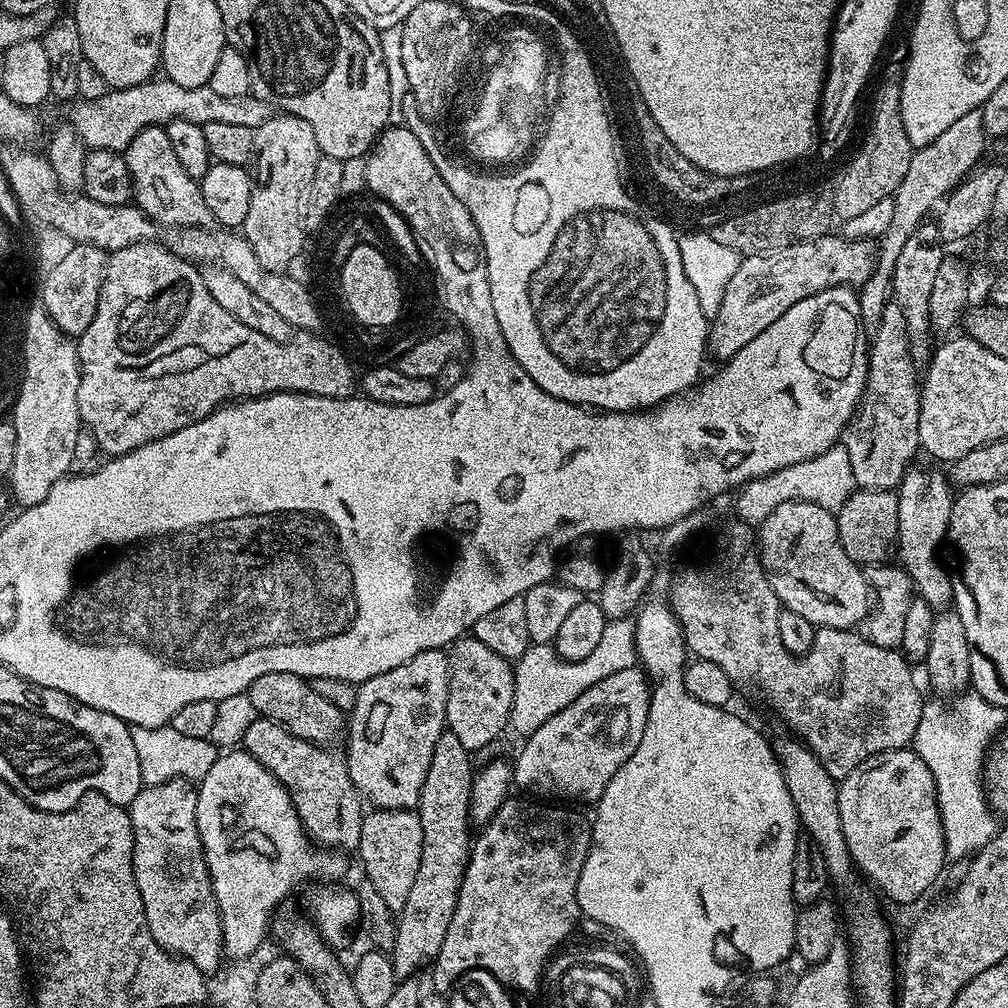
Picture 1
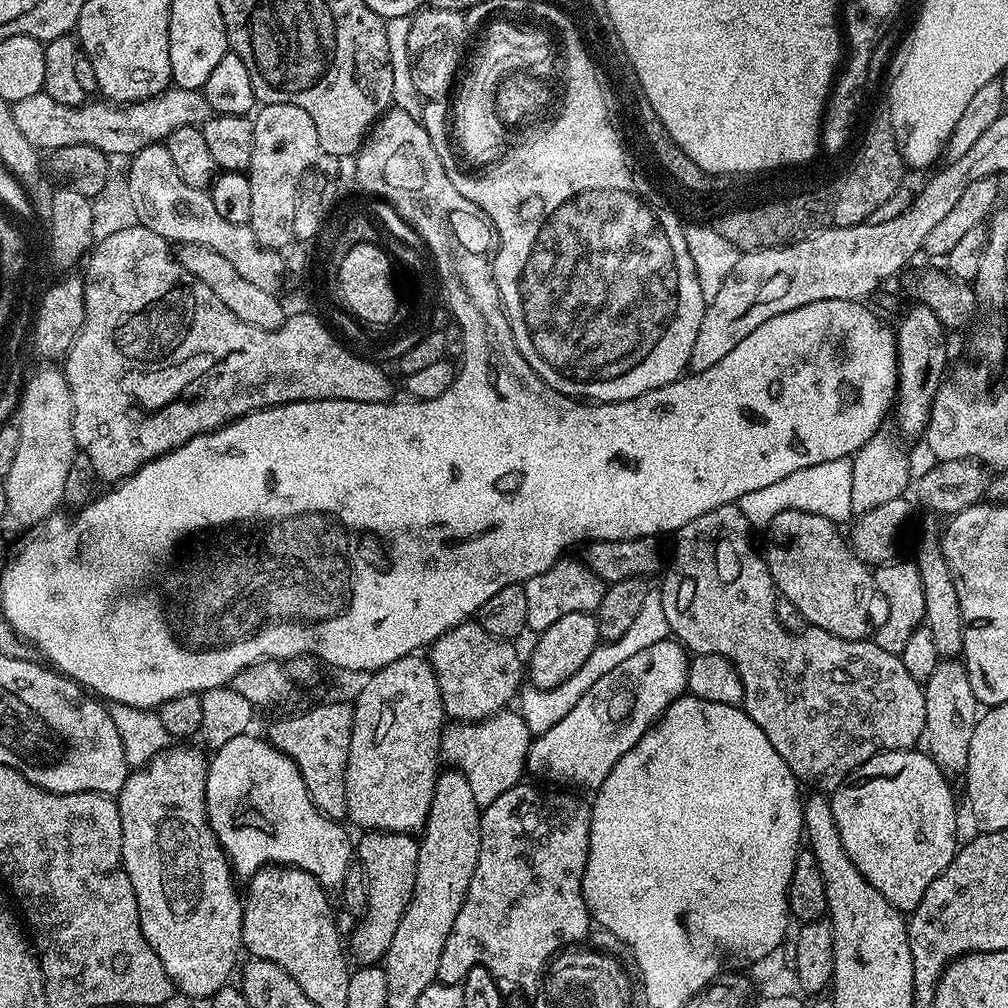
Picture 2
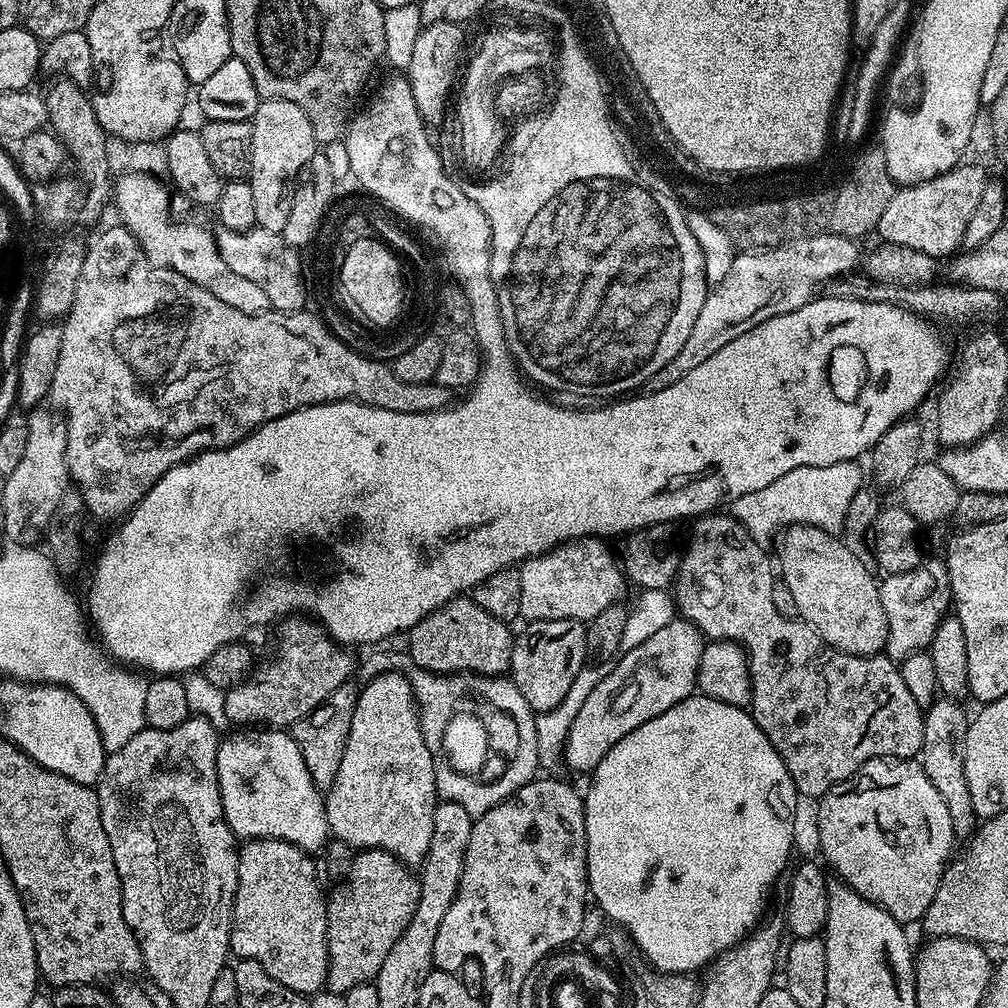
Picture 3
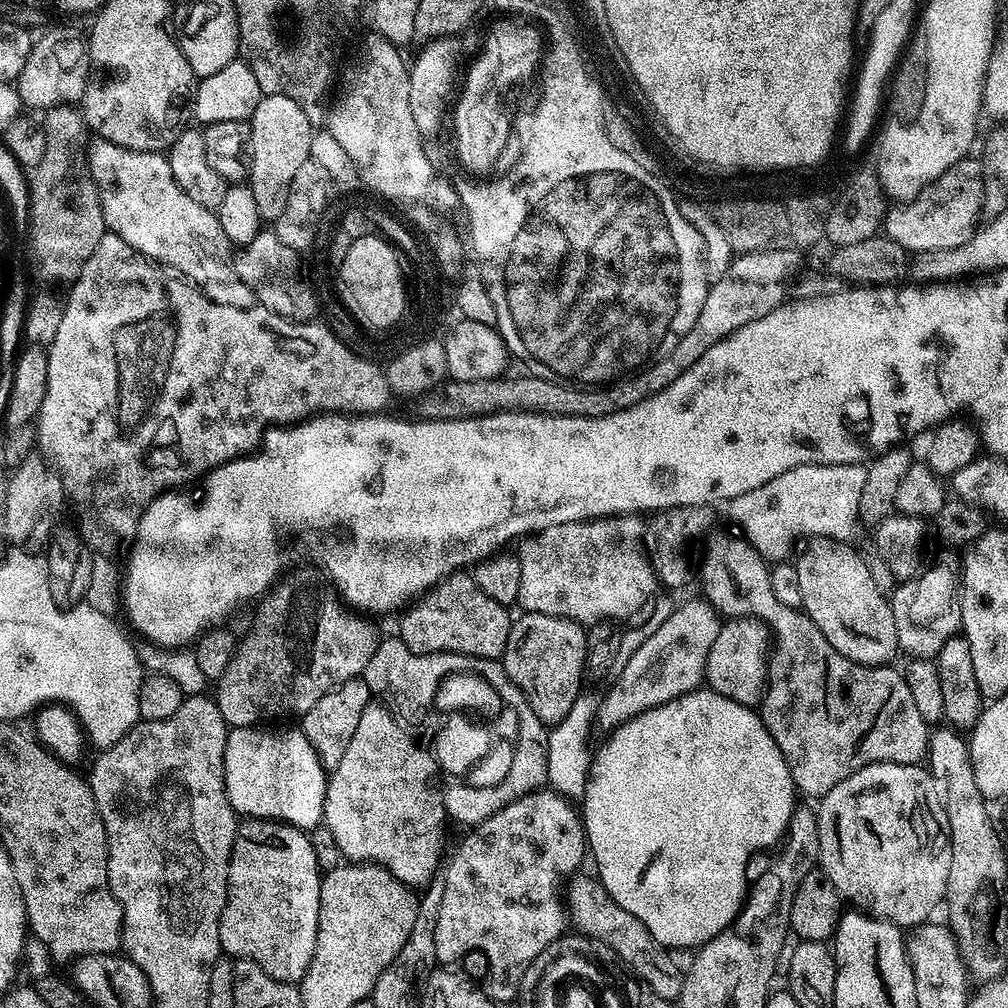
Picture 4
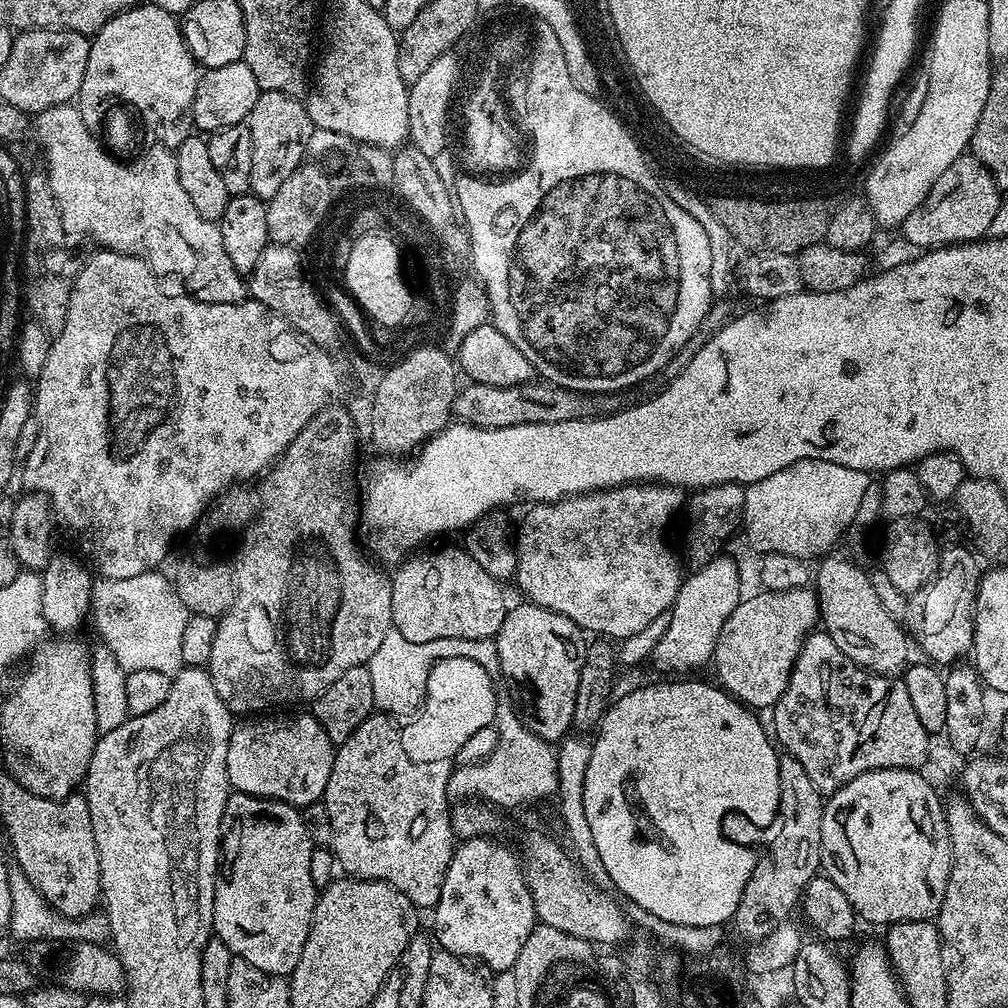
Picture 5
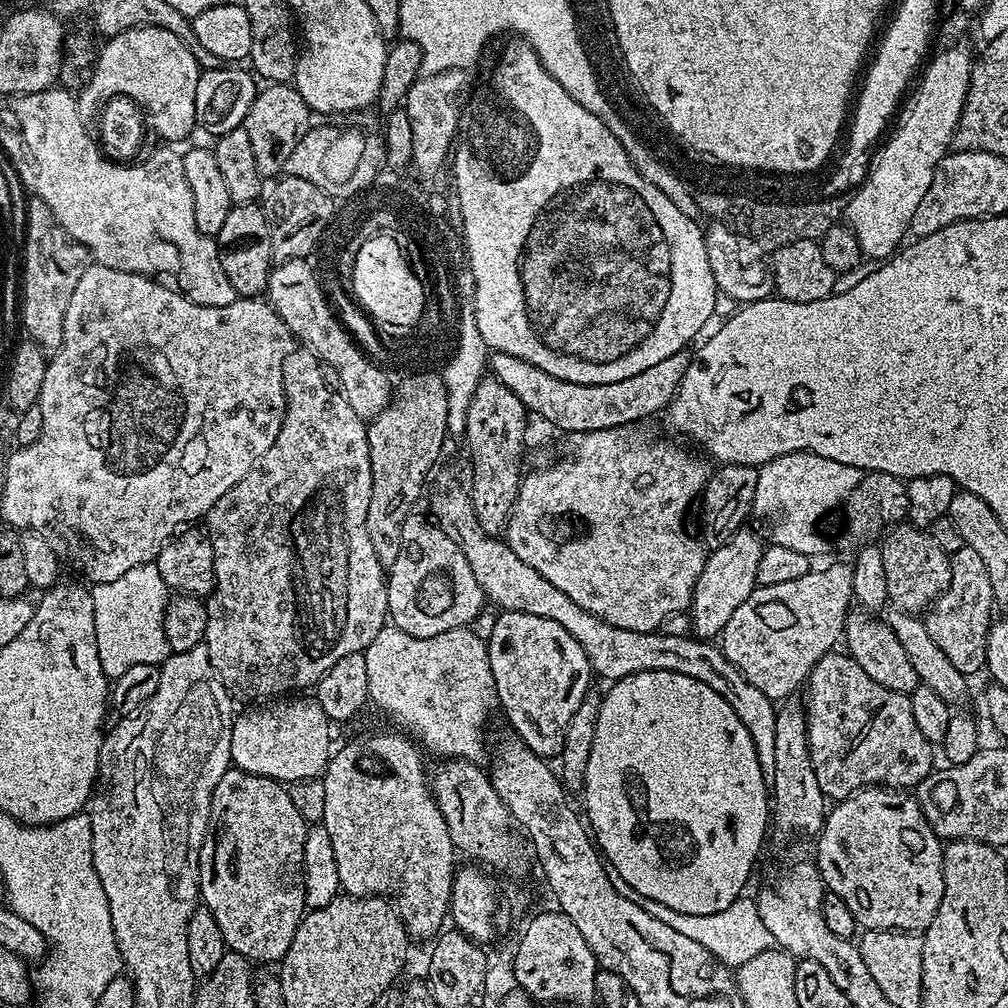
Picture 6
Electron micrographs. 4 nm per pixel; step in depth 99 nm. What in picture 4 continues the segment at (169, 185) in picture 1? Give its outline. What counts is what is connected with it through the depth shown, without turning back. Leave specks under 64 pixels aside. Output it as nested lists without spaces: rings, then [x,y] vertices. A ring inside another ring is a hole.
[[[261,230],[254,242],[243,245],[235,257],[238,278],[256,295],[256,304],[269,308],[274,314],[293,322],[312,322],[317,319],[313,311],[313,299],[317,296],[313,286],[305,287],[297,277],[299,263],[294,250],[278,238],[275,231]]]

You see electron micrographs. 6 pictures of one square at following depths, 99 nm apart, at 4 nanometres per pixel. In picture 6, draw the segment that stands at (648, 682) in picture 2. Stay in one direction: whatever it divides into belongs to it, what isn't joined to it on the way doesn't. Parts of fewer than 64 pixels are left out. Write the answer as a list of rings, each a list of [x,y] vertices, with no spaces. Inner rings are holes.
[[[741,526],[722,546],[711,549],[704,561],[702,574],[692,591],[692,607],[690,609],[690,628],[697,637],[716,638],[724,631],[726,622],[730,622],[730,614],[750,598],[750,594],[758,586],[758,558],[762,558],[765,545],[748,529]]]

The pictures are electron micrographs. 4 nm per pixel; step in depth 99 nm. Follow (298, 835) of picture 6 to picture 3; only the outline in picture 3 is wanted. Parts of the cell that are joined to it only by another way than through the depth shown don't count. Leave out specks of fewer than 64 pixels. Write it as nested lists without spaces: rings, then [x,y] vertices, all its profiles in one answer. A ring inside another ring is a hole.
[[[278,838],[246,840],[239,845],[238,851],[240,853],[238,858],[238,890],[236,897],[232,900],[231,955],[242,960],[258,962],[258,966],[262,966],[262,970],[266,970],[266,974],[270,974],[270,978],[274,978],[274,982],[282,982],[282,986],[286,986],[302,996],[311,997],[312,992],[318,991],[320,987],[323,989],[328,982],[328,906],[325,893],[320,893],[320,884],[316,881],[316,864],[312,861],[315,859],[303,848]]]

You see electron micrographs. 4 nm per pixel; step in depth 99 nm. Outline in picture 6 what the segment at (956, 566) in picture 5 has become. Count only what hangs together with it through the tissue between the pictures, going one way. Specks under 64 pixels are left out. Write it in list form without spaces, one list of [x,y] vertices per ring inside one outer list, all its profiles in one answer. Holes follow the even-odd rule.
[[[963,548],[951,553],[952,577],[949,588],[927,609],[923,622],[934,638],[934,643],[950,658],[955,669],[963,676],[985,667],[988,663],[988,630],[994,623],[992,587],[986,575],[986,566],[977,552]]]

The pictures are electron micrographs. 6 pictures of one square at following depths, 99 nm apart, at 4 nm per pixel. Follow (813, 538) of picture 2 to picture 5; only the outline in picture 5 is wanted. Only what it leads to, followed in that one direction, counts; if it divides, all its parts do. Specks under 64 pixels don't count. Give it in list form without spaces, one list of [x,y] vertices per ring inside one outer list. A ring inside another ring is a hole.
[[[836,554],[829,555],[827,558],[821,559],[819,561],[820,569],[815,569],[814,572],[814,591],[817,600],[820,602],[820,620],[822,621],[823,631],[828,633],[829,638],[834,642],[834,646],[838,646],[838,650],[842,650],[846,654],[846,658],[850,658],[859,668],[864,668],[867,672],[874,672],[877,676],[891,676],[895,677],[897,674],[903,673],[906,665],[909,663],[910,657],[908,657],[908,644],[910,648],[910,640],[904,637],[904,632],[900,627],[902,627],[901,621],[896,620],[894,617],[890,616],[889,611],[878,602],[878,597],[875,594],[874,586],[871,585],[871,578],[867,571],[863,572],[860,569],[861,565],[859,563],[853,562],[851,559],[846,558],[846,560],[839,560]]]

